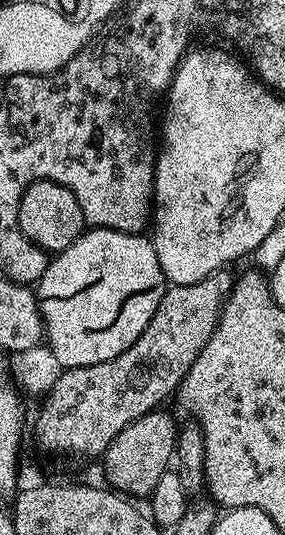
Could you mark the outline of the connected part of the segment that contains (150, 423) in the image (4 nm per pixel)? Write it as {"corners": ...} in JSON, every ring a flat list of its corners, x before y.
{"corners":[[164,409,152,410,150,414,144,414,135,419,111,444,105,449,103,463,105,462,105,478,112,489,126,495,152,494,155,484,159,484,159,476,170,469,172,460,175,458,177,448,178,423,173,423,172,418,164,414]]}

